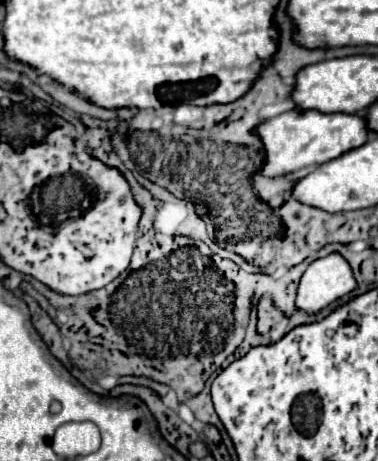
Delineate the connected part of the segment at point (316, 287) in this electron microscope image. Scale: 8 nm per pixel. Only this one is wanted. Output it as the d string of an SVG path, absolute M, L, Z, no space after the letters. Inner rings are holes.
M330 253L312 261L304 271L298 285L296 307L306 313L318 313L354 287L356 279L348 261L340 253Z

